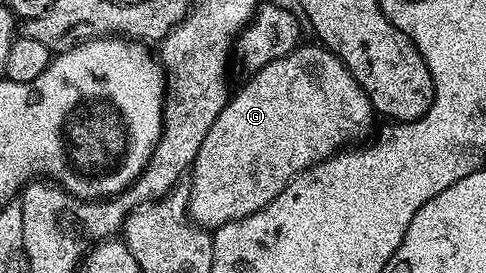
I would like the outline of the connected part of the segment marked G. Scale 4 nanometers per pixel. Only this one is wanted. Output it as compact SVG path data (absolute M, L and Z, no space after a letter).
M315 42L306 44L294 48L288 56L282 56L273 62L269 62L269 66L265 66L260 72L248 75L246 77L248 80L244 82L243 89L236 96L234 93L228 99L226 106L221 110L221 114L217 114L217 122L213 122L213 126L209 126L209 134L205 134L205 142L201 142L201 150L197 150L197 158L189 173L191 184L189 183L189 206L187 210L190 212L192 220L200 228L214 230L223 224L229 223L230 220L240 220L265 206L269 206L269 202L273 202L273 198L277 198L282 194L285 186L290 184L291 180L298 176L299 173L304 172L306 168L312 168L314 164L329 159L330 156L344 151L348 146L358 145L372 135L371 123L377 120L377 113L375 107L369 102L365 90L361 90L361 86L353 78L353 74L344 66L341 58L335 55L330 48L322 47Z

